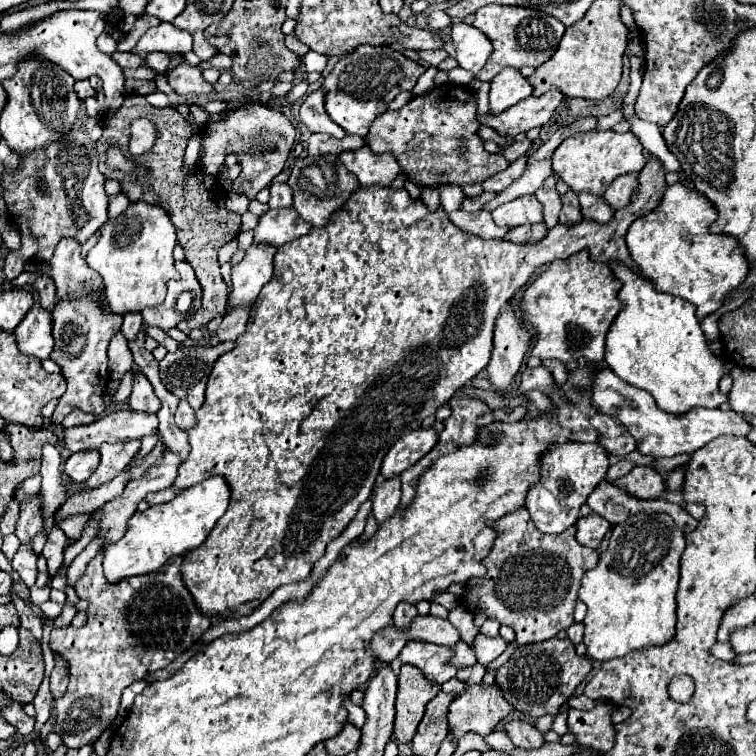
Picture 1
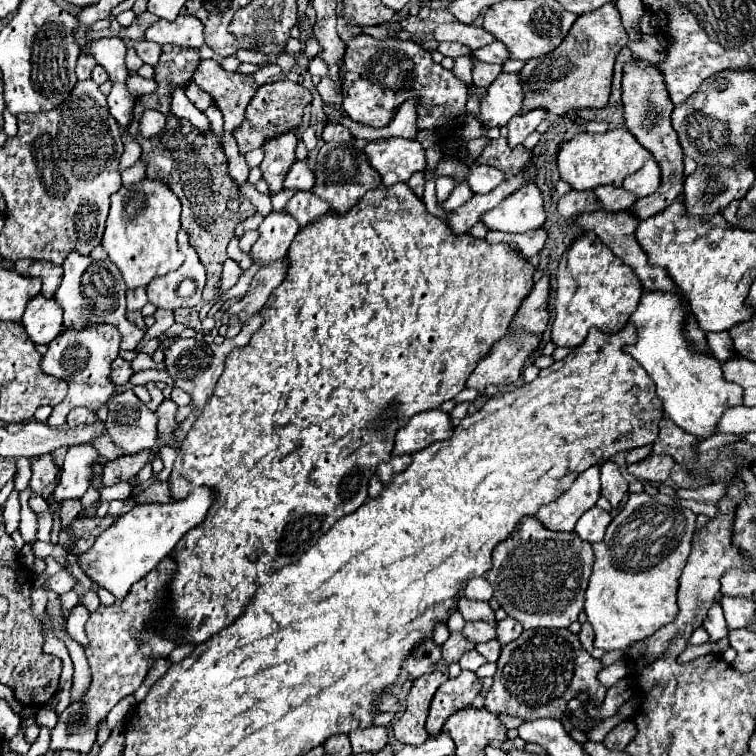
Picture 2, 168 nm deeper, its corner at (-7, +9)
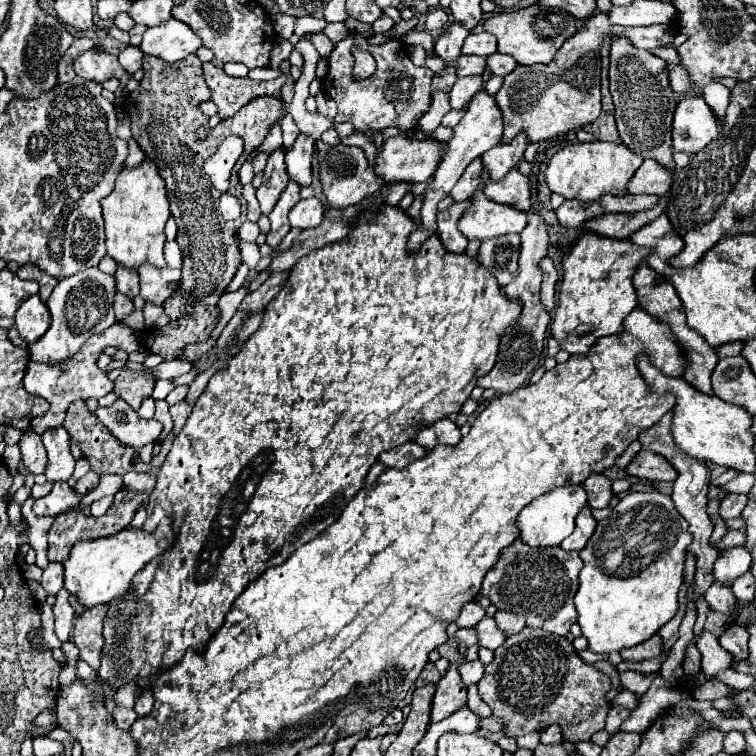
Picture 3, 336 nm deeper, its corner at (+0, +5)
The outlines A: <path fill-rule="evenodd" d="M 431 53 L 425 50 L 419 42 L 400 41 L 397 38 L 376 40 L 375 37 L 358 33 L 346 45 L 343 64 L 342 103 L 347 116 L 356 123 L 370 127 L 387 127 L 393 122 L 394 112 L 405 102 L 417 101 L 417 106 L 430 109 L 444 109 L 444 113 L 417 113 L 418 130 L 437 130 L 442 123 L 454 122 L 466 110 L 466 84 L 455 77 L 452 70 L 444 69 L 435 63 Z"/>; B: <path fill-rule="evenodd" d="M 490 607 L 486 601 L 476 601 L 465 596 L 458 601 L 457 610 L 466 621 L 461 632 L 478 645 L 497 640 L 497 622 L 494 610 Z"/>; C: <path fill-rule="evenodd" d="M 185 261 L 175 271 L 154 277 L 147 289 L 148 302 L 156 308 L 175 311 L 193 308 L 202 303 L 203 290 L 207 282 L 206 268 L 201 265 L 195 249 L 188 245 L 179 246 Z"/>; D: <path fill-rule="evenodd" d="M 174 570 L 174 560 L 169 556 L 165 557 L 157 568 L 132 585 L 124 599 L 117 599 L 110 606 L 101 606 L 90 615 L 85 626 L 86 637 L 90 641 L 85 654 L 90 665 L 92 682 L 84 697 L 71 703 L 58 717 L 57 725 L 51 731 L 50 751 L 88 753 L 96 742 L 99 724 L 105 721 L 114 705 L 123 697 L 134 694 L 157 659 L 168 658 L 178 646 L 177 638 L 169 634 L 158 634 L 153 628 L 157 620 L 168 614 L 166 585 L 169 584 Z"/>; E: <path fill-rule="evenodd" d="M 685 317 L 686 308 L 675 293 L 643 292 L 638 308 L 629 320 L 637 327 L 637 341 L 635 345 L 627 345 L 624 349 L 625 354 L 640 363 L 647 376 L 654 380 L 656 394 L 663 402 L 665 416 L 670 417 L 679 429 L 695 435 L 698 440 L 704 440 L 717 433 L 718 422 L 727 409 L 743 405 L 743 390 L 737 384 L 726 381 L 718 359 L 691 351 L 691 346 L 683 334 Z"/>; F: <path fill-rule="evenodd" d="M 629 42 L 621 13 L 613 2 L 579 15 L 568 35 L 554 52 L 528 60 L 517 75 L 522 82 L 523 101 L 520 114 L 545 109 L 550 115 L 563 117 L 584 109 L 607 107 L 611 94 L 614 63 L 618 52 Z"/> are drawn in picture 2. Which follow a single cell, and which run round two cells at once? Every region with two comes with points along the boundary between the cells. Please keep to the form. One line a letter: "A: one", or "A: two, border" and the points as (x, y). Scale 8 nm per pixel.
A: one
B: two, border (495, 621), (468, 620), (466, 622)
C: one
D: one
E: one
F: one

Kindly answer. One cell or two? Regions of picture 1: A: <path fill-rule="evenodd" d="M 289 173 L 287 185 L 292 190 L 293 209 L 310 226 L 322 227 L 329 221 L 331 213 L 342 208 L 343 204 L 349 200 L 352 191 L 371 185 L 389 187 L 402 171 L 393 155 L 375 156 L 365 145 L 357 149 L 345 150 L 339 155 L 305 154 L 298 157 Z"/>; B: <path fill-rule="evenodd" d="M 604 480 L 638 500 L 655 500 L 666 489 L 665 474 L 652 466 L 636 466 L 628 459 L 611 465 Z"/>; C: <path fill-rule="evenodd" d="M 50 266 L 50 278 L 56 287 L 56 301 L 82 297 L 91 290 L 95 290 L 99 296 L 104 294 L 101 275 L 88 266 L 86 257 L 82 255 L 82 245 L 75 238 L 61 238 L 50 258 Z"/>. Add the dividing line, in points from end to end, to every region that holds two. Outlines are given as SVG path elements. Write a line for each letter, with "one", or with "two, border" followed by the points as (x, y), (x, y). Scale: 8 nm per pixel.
A: two, border (338, 155), (337, 158), (354, 175), (360, 186)
B: two, border (635, 465), (624, 475), (614, 483)
C: one

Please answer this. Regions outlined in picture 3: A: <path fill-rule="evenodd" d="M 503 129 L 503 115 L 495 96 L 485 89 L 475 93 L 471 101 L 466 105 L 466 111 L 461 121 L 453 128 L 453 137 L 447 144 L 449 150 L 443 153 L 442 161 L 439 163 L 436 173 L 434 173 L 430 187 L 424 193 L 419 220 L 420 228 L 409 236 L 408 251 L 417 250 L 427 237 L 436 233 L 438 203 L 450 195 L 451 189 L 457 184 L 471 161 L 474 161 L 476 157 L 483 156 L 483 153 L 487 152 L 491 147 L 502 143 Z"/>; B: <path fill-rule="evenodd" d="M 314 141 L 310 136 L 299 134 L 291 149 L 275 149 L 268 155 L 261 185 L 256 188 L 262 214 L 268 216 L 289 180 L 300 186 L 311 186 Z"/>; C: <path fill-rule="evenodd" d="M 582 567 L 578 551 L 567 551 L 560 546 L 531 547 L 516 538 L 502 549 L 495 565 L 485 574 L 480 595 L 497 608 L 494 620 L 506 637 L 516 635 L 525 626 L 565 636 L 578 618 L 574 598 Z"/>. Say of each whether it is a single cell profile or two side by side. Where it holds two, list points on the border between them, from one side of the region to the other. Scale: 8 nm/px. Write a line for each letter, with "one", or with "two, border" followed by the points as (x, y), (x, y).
A: one
B: two, border (285, 150), (283, 165), (290, 179)
C: two, border (498, 610), (521, 613), (525, 618), (526, 625)

